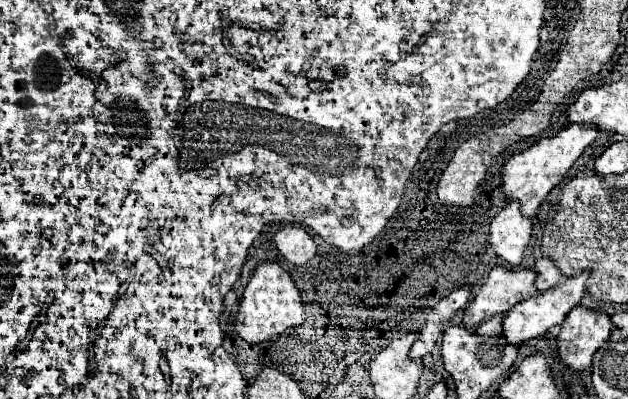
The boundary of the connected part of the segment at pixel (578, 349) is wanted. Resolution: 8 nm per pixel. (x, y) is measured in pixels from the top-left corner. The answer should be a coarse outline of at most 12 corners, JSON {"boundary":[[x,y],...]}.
{"boundary":[[571,309],[557,337],[561,361],[589,369],[609,339],[605,311]]}

